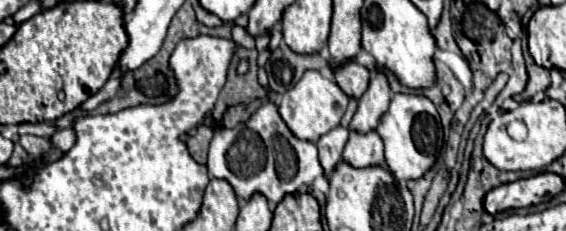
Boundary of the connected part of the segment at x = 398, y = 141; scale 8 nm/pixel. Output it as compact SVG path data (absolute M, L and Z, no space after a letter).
M395 93L389 109L383 113L377 125L377 133L385 143L385 163L399 179L421 177L437 159L443 145L443 131L439 125L439 113L435 105L415 93Z

